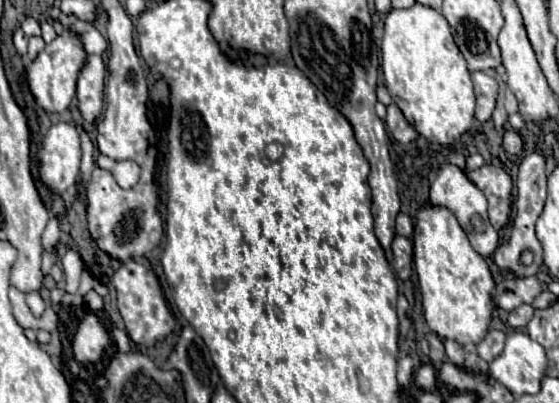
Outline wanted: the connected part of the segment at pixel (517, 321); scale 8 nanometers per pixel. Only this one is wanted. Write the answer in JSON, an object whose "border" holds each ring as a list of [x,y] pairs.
{"border":[[[523,305],[523,307],[517,307],[515,311],[511,311],[509,313],[509,317],[507,317],[507,323],[511,325],[511,327],[515,327],[515,329],[521,329],[521,327],[525,327],[527,323],[529,323],[529,319],[533,317],[533,307],[531,305]]]}

